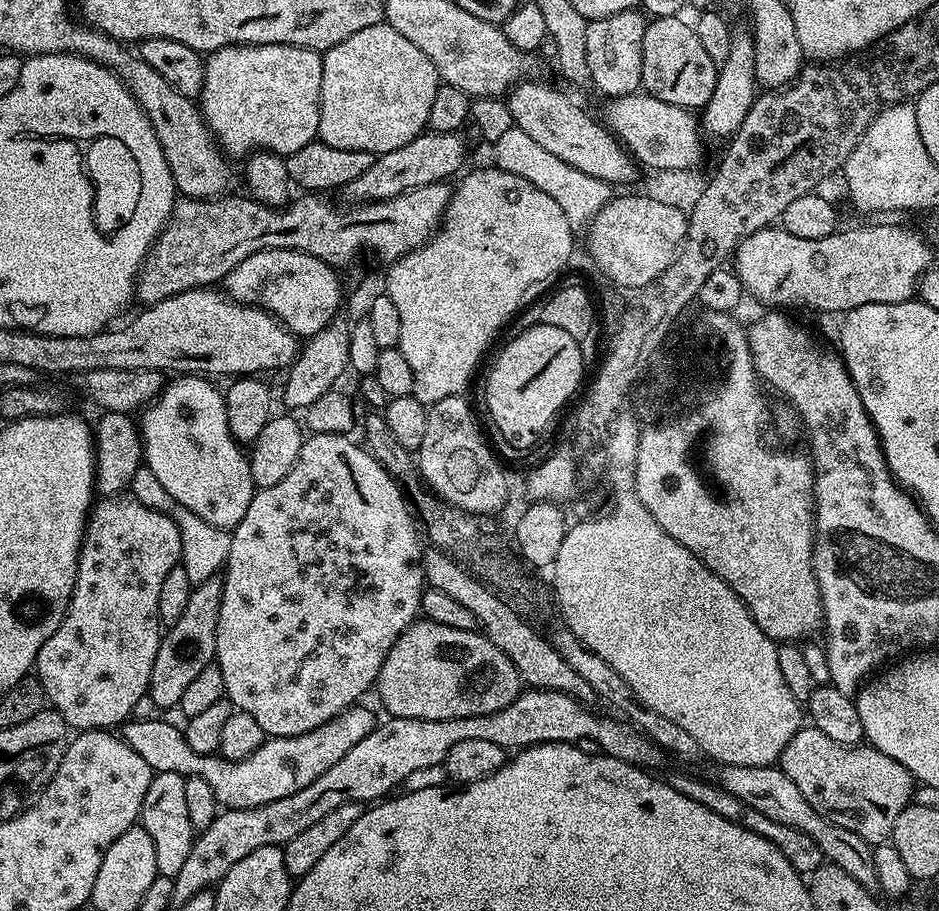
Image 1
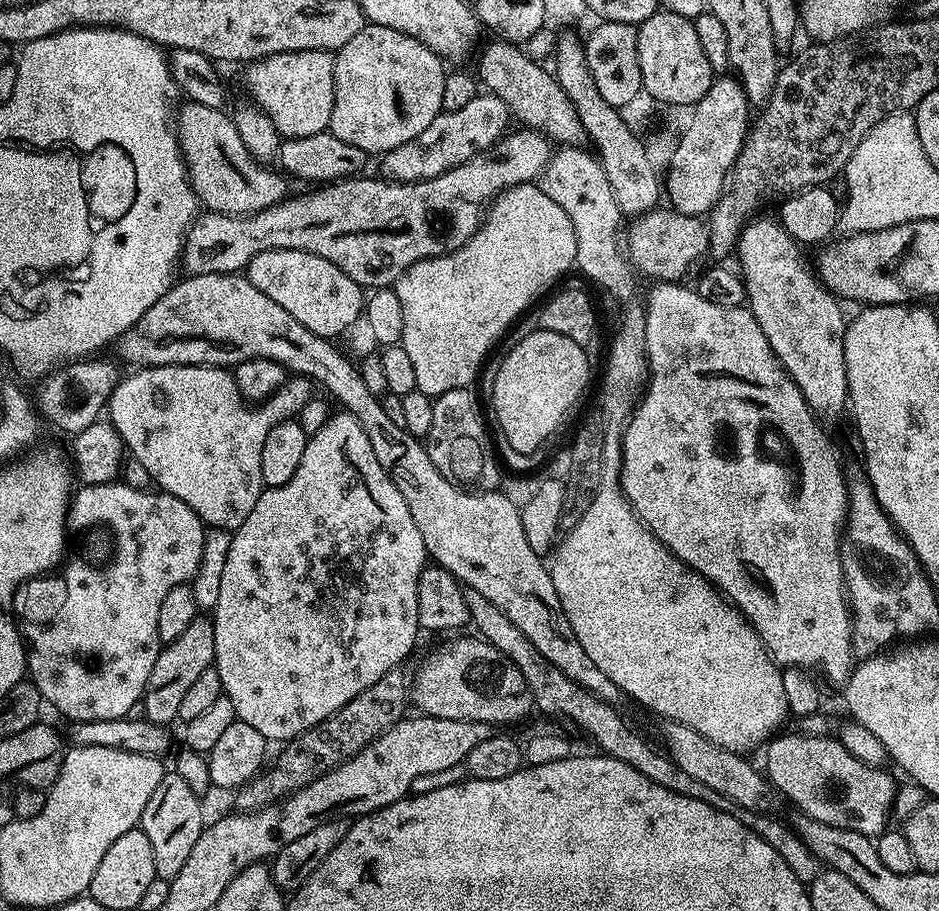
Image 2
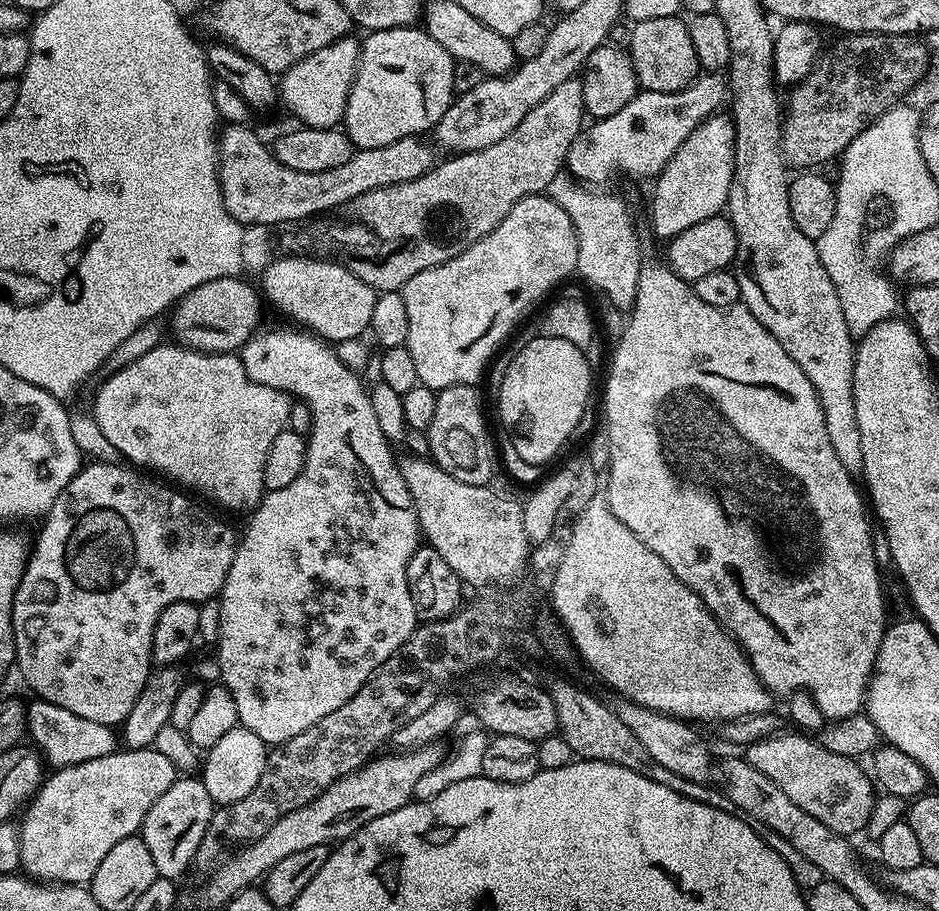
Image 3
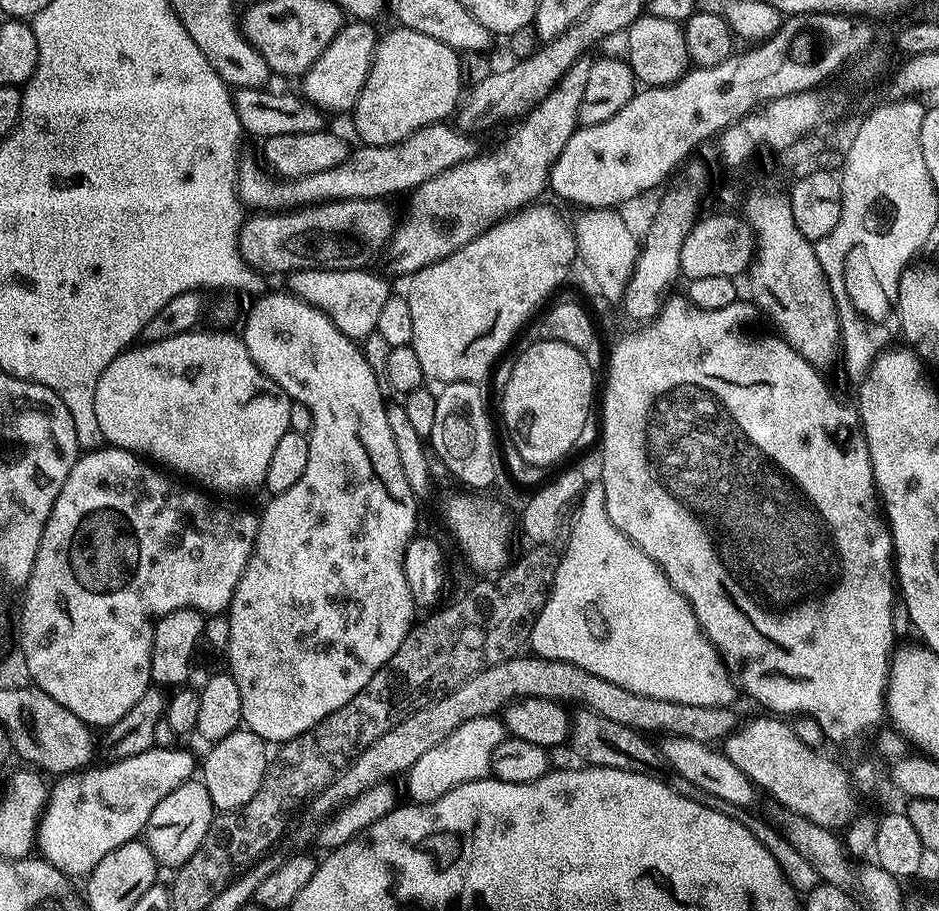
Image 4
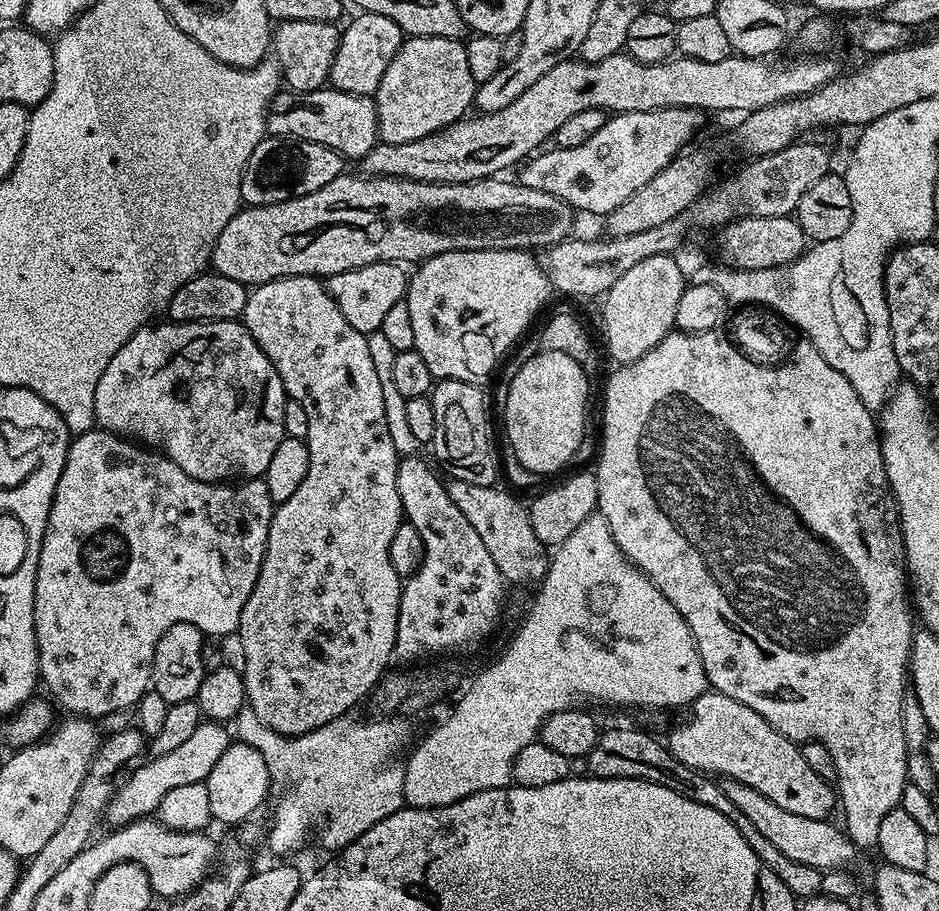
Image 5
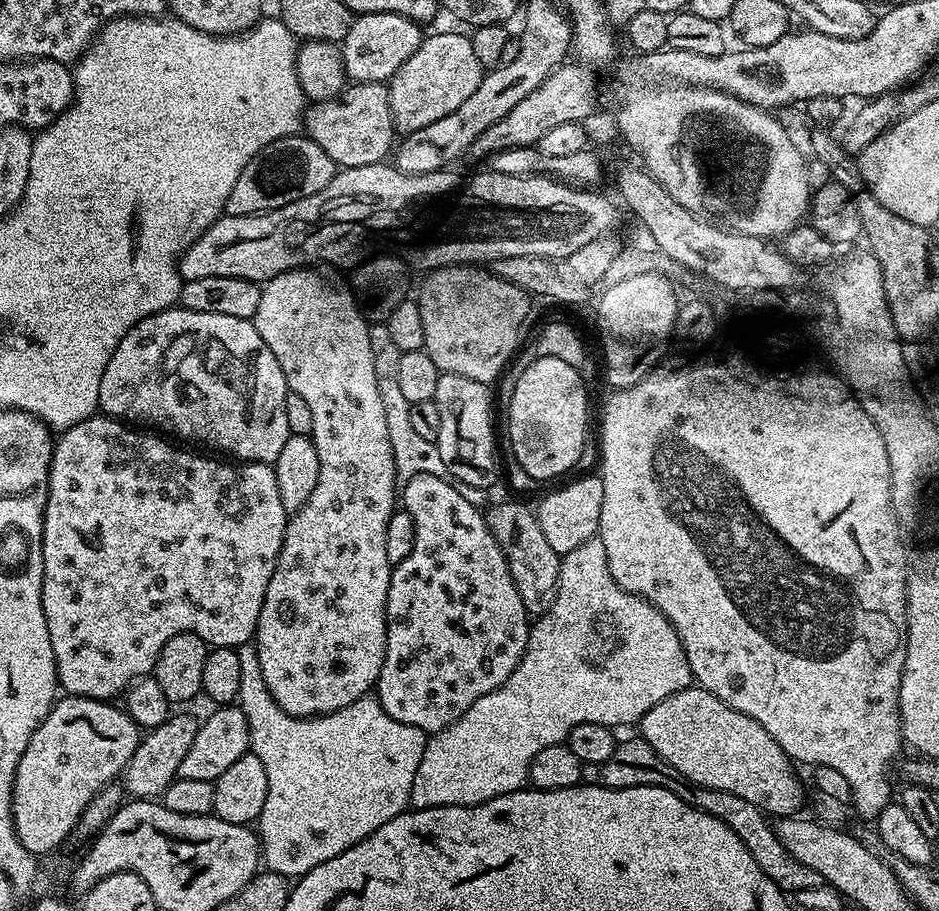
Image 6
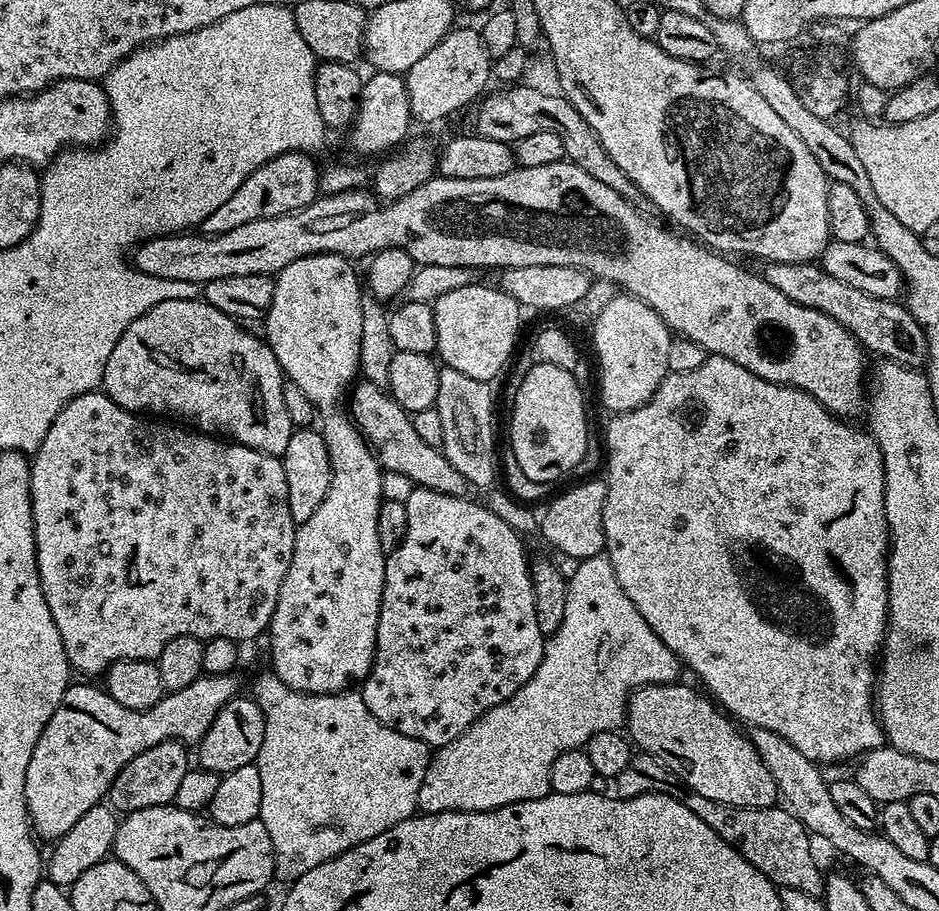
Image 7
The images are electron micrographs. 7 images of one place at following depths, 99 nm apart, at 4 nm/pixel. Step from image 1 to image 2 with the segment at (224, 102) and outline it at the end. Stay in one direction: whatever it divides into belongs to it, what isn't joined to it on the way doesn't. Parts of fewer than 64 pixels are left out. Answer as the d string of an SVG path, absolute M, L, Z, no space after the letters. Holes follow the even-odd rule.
M302 50L301 52L279 52L251 61L244 72L244 84L251 99L274 122L281 137L306 138L310 134L328 131L330 114L334 110L336 58L333 53L322 50Z

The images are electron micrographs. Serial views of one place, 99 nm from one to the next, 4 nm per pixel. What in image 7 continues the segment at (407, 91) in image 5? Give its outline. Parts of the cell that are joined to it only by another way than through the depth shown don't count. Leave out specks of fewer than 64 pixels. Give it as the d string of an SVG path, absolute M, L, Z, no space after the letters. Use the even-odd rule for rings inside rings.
M453 27L423 58L418 58L414 66L404 76L408 91L408 105L417 121L432 124L444 120L464 107L475 105L481 99L484 87L492 76L492 60L484 49L479 31L474 27Z

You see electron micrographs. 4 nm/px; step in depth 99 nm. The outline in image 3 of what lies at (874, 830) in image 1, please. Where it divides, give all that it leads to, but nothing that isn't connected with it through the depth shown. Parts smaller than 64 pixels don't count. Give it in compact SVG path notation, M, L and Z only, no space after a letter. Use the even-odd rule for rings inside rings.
M785 730L775 736L767 736L764 740L747 745L746 758L750 766L754 766L754 770L762 770L762 774L766 774L770 782L775 782L790 797L790 802L794 802L794 806L802 806L802 810L806 810L810 818L818 818L822 826L830 826L830 830L834 830L845 838L852 838L855 832L860 834L865 831L878 792L874 787L873 777L865 769L864 773L856 765L859 763L853 757L830 754L830 750L823 748L811 735L801 734L796 730Z

